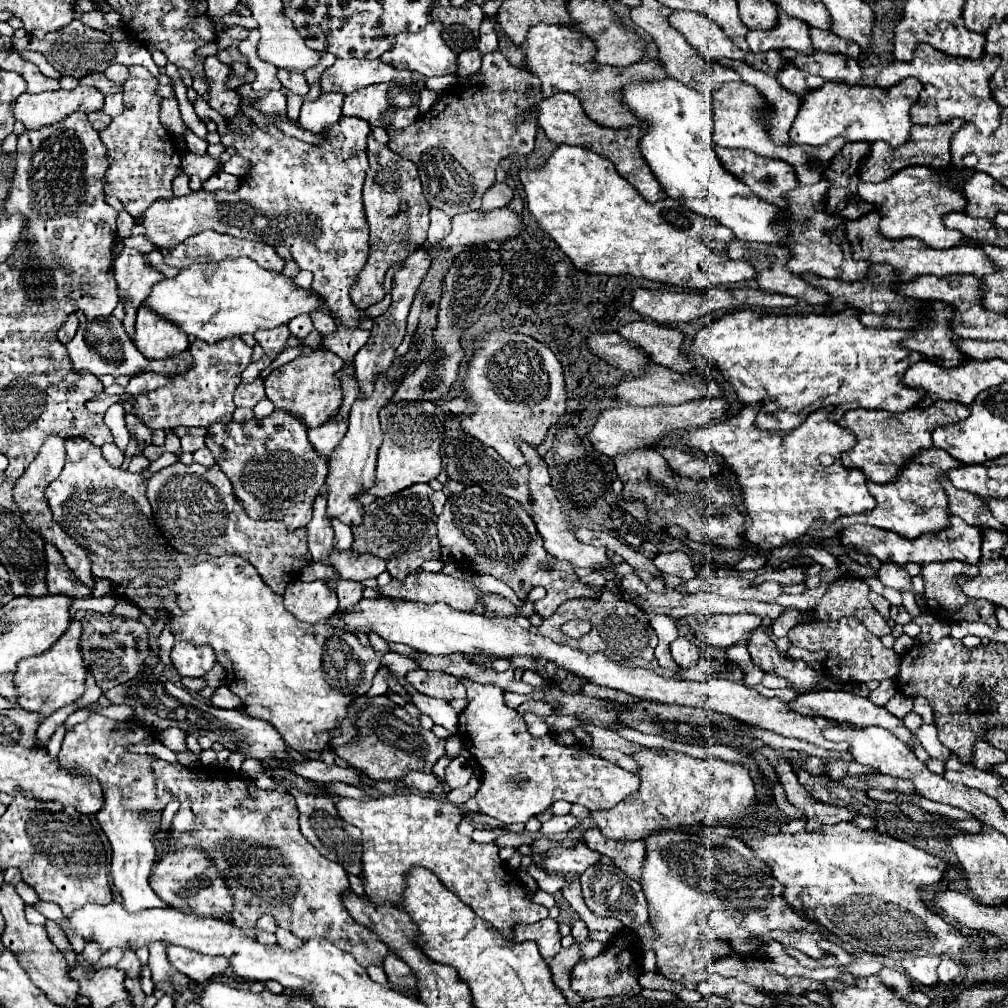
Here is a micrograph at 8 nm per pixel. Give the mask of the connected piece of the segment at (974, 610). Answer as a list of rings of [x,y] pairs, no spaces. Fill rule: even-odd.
[[[930,564],[930,568],[922,568],[922,576],[926,580],[926,590],[924,590],[924,602],[930,610],[930,614],[936,620],[942,622],[962,622],[962,620],[974,620],[974,622],[988,622],[988,618],[992,616],[992,604],[986,600],[974,600],[970,596],[966,596],[962,592],[962,588],[958,586],[956,578],[965,575],[968,578],[979,574],[976,565],[970,564]]]

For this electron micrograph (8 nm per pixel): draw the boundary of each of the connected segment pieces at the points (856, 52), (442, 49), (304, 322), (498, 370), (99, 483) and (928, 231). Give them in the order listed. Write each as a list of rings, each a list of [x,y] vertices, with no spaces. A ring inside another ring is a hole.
[[[812,28],[810,32],[814,48],[826,54],[842,54],[842,56],[850,56],[854,60],[860,60],[862,50],[858,48],[858,44],[848,44],[846,40],[838,40],[838,36],[834,36],[834,32],[818,32],[818,28]]]
[[[430,22],[422,32],[410,34],[410,32],[400,32],[396,36],[396,44],[390,52],[381,56],[382,62],[389,64],[398,70],[414,70],[424,74],[426,78],[430,76],[446,76],[446,74],[456,74],[458,72],[458,54],[444,42],[442,38],[442,24],[440,22]]]
[[[298,316],[298,318],[294,318],[290,324],[288,324],[288,328],[290,328],[290,332],[292,332],[292,336],[302,344],[302,340],[314,330],[312,328],[312,320],[310,320],[310,316]]]
[[[512,332],[478,336],[464,386],[470,402],[476,406],[476,412],[462,420],[464,432],[494,448],[512,468],[526,464],[516,440],[524,440],[534,448],[540,446],[550,426],[566,412],[562,366],[548,346],[530,336]]]
[[[72,437],[66,440],[64,467],[58,478],[46,488],[46,498],[54,520],[58,520],[58,524],[62,524],[62,528],[66,528],[66,532],[78,540],[78,544],[90,548],[90,558],[94,560],[92,574],[96,578],[108,578],[114,584],[118,598],[130,600],[140,608],[160,608],[160,598],[150,594],[148,586],[154,584],[176,592],[176,603],[182,610],[182,616],[176,616],[170,622],[174,628],[174,638],[212,646],[218,662],[226,672],[226,680],[230,684],[245,684],[245,688],[230,690],[242,698],[246,714],[270,722],[282,734],[284,742],[296,752],[322,752],[326,748],[332,732],[346,718],[348,706],[370,690],[380,664],[388,666],[398,682],[404,680],[406,672],[418,668],[412,664],[412,660],[396,652],[388,652],[382,660],[378,660],[376,652],[370,646],[362,646],[356,636],[336,630],[326,622],[300,622],[284,608],[282,596],[274,594],[262,582],[258,570],[246,560],[238,560],[238,556],[190,560],[188,556],[182,556],[182,552],[170,548],[152,520],[150,502],[146,498],[146,480],[142,474],[112,468],[102,458],[100,450],[84,438]]]
[[[914,166],[904,168],[898,176],[884,180],[882,184],[866,184],[860,182],[858,196],[864,202],[872,202],[878,206],[882,216],[882,234],[890,238],[920,238],[930,248],[954,248],[960,246],[964,234],[958,230],[950,230],[944,226],[942,218],[948,212],[964,212],[966,198],[960,192],[960,184],[968,180],[974,170],[958,170],[958,168],[930,168],[930,166]]]

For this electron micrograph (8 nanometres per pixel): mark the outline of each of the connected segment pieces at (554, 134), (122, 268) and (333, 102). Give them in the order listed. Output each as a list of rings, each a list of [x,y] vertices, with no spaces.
[[[554,94],[546,100],[542,100],[538,104],[540,114],[538,114],[538,126],[544,128],[546,136],[556,142],[556,144],[572,144],[572,146],[584,146],[590,148],[594,152],[598,152],[600,156],[606,156],[614,162],[616,170],[620,172],[622,178],[626,178],[648,202],[658,202],[666,198],[666,192],[660,188],[658,180],[654,178],[654,174],[650,172],[646,160],[640,154],[640,138],[642,132],[638,126],[630,126],[630,128],[606,128],[596,124],[594,120],[590,120],[584,110],[582,104],[576,96],[572,94]]]
[[[124,248],[114,262],[114,276],[118,284],[118,296],[124,294],[130,296],[130,302],[124,304],[126,316],[122,320],[122,326],[128,338],[134,342],[136,310],[150,296],[152,286],[162,280],[162,274],[154,268],[148,268],[148,264],[142,260],[142,254],[138,250]]]
[[[322,92],[316,100],[302,104],[298,122],[310,132],[322,132],[326,126],[336,124],[342,116],[342,92]]]

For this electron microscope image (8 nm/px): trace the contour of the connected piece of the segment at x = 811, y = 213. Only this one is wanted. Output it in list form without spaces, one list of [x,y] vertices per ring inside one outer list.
[[[822,180],[812,186],[798,186],[790,196],[786,196],[790,210],[794,212],[794,220],[790,220],[790,232],[794,232],[794,244],[788,244],[792,252],[792,260],[788,264],[790,272],[804,274],[812,272],[824,278],[838,278],[838,280],[862,280],[870,272],[868,260],[854,260],[852,246],[846,238],[846,218],[834,216],[826,210],[824,198],[830,184]]]

